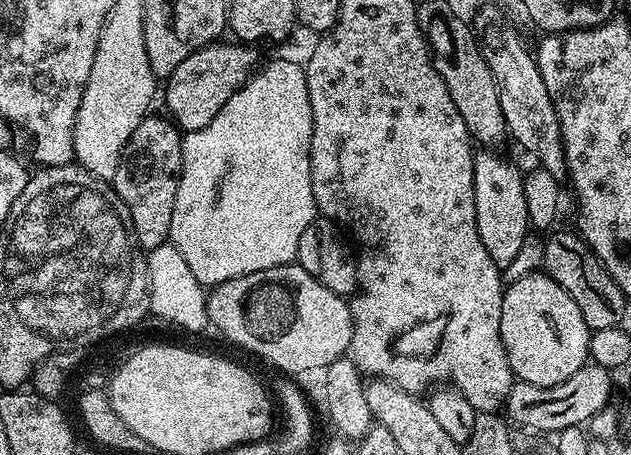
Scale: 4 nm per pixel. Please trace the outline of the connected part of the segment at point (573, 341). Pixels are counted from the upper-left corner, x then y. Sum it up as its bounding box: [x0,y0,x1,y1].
[501,274,591,386]

